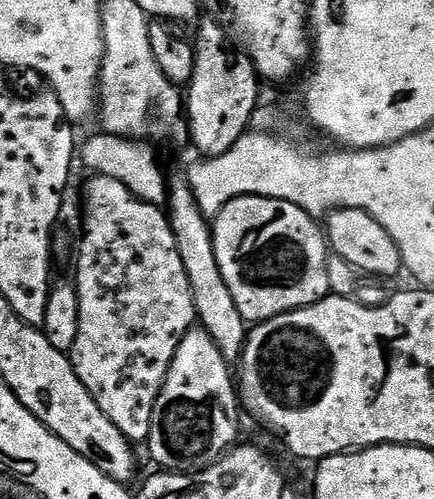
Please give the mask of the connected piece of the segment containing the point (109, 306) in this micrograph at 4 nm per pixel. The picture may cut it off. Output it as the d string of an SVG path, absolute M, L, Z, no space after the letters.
M94 174L86 182L82 190L82 198L86 201L86 207L82 210L82 239L78 242L78 331L76 332L76 344L69 351L68 357L74 364L76 376L80 376L80 384L88 388L92 400L100 404L100 412L124 432L124 436L131 444L145 443L150 436L152 424L152 408L156 404L158 394L162 391L162 381L166 379L168 368L172 364L172 356L176 356L176 348L180 348L180 340L196 322L194 301L192 300L192 288L188 284L188 272L184 272L184 260L180 260L180 252L176 248L176 236L170 227L167 211L161 205L153 202L145 202L134 195L131 190L124 188L120 180L112 180L112 176Z

